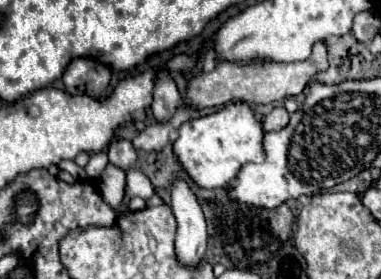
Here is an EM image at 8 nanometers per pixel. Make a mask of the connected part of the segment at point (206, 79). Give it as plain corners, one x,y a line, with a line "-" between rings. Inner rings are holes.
316,43
312,55
306,61
298,63
254,63
254,65
236,65
228,61
220,61
214,71
202,73
188,83
188,99
194,107
216,107
232,101
248,101
248,103
272,103
286,97
300,95
304,87
312,81
312,77
320,71
328,69
328,49
324,43

